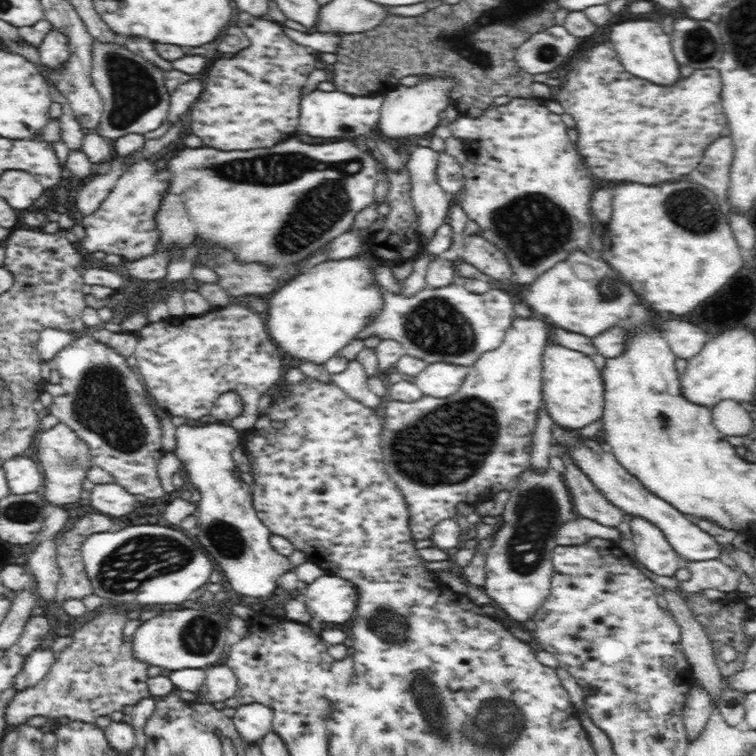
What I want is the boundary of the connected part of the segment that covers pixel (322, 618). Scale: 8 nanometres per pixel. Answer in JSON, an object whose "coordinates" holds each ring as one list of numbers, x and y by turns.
{"coordinates":[[322,575,306,585,304,600,311,615,308,626,320,632,330,624,344,624,357,612,357,587,339,576]]}

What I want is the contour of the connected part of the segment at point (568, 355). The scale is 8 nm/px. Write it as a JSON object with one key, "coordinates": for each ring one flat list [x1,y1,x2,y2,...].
{"coordinates":[[550,343,543,352,542,401,548,414,561,428,578,430,601,420,603,413,603,378,589,356,570,350,561,344]]}

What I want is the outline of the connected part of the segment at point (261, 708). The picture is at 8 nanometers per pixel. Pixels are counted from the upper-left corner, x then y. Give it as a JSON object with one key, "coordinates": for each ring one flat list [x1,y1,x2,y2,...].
{"coordinates":[[265,704,240,705,232,719,238,735,246,744,258,745,266,734,273,733,273,711]]}

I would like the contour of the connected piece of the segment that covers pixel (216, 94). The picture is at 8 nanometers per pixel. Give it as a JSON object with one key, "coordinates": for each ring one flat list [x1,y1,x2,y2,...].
{"coordinates":[[242,20,238,26,250,38,250,46,240,50,234,58,216,60,208,70,204,80,202,96,197,98,190,108,190,130,202,138,206,146,218,150,250,150,250,148,270,148,288,134,296,132,298,128,298,108,300,108,300,90,306,86,308,76,316,70,316,58,300,44,290,40,284,30,268,20]]}

